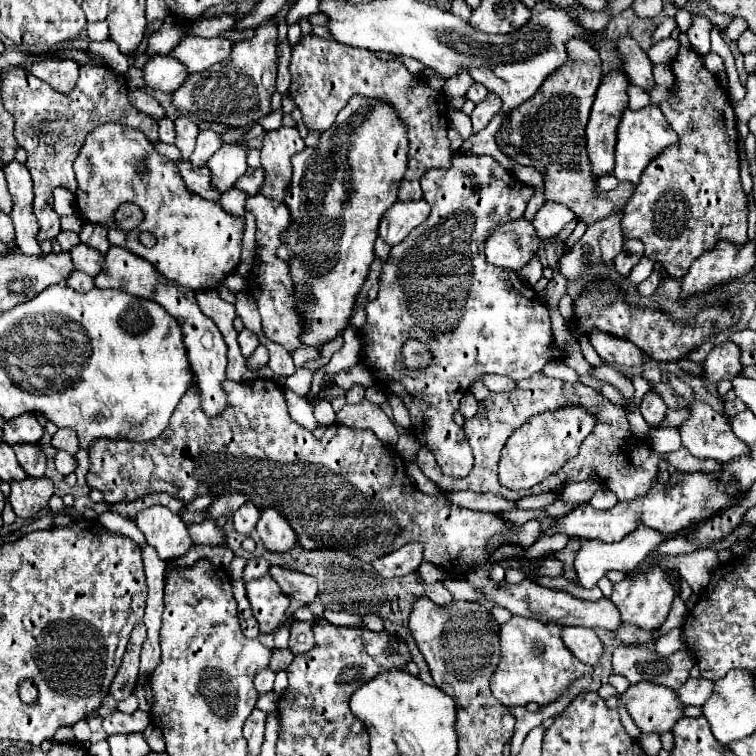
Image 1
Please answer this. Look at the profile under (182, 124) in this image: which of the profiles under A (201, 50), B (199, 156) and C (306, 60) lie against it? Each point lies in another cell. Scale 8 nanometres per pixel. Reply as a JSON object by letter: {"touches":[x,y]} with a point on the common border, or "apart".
{"A":"apart","B":{"touches":[194,145]},"C":"apart"}

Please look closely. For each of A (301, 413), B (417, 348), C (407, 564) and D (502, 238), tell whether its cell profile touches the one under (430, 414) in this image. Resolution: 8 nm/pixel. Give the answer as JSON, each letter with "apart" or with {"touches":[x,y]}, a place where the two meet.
{"A":"apart","B":{"touches":[427,350]},"C":"apart","D":{"touches":[485,253]}}

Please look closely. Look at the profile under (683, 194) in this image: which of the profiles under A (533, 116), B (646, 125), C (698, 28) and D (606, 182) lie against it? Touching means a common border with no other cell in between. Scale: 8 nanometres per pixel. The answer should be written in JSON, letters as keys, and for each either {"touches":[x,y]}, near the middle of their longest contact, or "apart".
{"A":{"touches":[629,197]},"B":{"touches":[664,148]},"C":{"touches":[696,51]},"D":"apart"}

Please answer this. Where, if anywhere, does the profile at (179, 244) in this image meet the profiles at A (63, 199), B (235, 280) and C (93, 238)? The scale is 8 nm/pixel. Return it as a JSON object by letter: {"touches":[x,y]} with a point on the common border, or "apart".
{"A":{"touches":[74,204]},"B":{"touches":[226,275]},"C":{"touches":[105,226]}}

